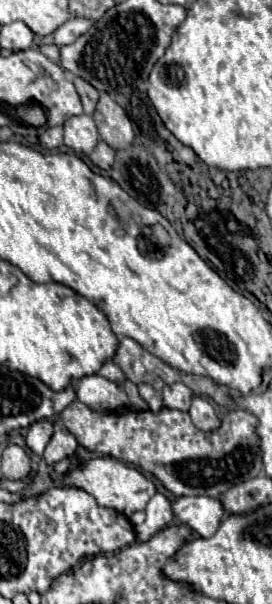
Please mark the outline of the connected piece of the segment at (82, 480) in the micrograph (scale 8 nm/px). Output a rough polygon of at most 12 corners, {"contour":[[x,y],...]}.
{"contour":[[108,456],[80,462],[62,484],[124,516],[156,494],[140,470]]}

